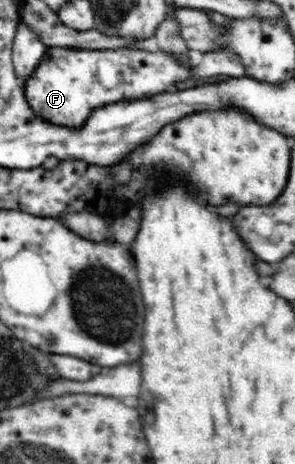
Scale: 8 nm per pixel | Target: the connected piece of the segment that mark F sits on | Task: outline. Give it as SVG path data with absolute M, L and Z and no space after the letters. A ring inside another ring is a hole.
M66 47L48 48L40 65L26 79L23 91L31 109L46 122L62 125L69 129L80 129L92 113L99 107L119 101L139 100L155 96L172 89L173 84L192 78L193 69L185 67L172 54L150 53L135 48L118 50L67 49Z

